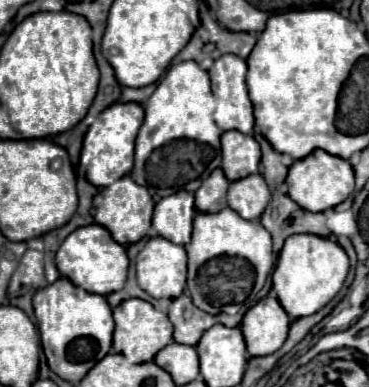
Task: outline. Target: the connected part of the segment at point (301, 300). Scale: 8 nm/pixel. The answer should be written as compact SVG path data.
M292 234L279 252L272 288L290 318L304 318L326 306L340 292L346 276L348 256L340 244L316 234Z

